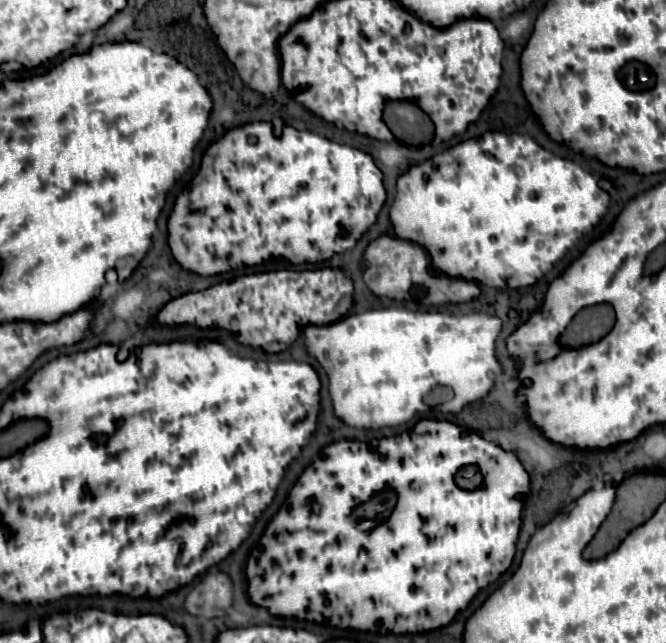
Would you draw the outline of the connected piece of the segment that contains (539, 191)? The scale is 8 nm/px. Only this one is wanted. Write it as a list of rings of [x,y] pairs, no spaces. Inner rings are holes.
[[[486,132],[484,136],[460,142],[456,146],[428,158],[422,164],[410,166],[408,172],[404,172],[398,178],[396,188],[398,188],[398,198],[396,198],[396,204],[390,210],[390,222],[394,226],[394,234],[398,238],[408,240],[408,242],[422,242],[422,246],[428,250],[432,268],[440,270],[440,274],[448,274],[450,278],[472,280],[472,282],[478,282],[478,284],[490,284],[498,290],[518,290],[518,288],[526,288],[526,286],[532,286],[534,282],[538,282],[574,246],[574,242],[584,232],[588,232],[590,228],[594,228],[600,222],[600,218],[604,216],[604,212],[608,208],[608,200],[610,200],[610,194],[600,186],[600,180],[594,174],[584,172],[578,164],[574,164],[570,160],[564,160],[564,158],[552,156],[548,150],[538,146],[530,136],[500,134],[500,132]]]

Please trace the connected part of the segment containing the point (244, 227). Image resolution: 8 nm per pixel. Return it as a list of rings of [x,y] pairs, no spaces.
[[[268,122],[244,124],[244,126],[228,130],[218,142],[210,144],[208,150],[204,152],[200,170],[198,170],[196,178],[192,180],[190,190],[186,194],[180,194],[174,202],[174,214],[170,214],[170,218],[168,218],[168,246],[172,250],[174,260],[182,268],[196,272],[200,276],[214,276],[214,274],[222,274],[222,272],[228,272],[228,270],[234,270],[240,266],[256,266],[266,258],[286,258],[292,264],[324,262],[324,260],[330,260],[334,254],[340,254],[340,252],[352,248],[360,240],[360,236],[376,222],[376,216],[378,216],[384,200],[386,200],[386,192],[384,192],[384,184],[382,184],[382,172],[378,170],[378,166],[374,164],[370,154],[344,146],[344,144],[330,142],[312,132],[300,132],[292,126],[286,126],[282,130],[282,136],[276,138],[272,134],[272,126]]]

